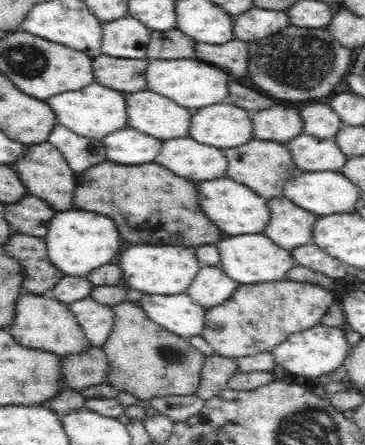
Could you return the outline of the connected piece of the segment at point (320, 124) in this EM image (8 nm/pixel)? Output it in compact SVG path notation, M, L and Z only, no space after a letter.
M329 104L306 106L299 112L303 122L303 132L320 139L334 139L342 128L341 118Z

